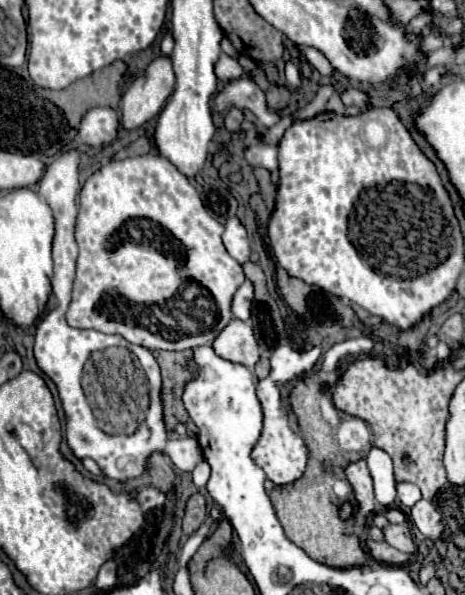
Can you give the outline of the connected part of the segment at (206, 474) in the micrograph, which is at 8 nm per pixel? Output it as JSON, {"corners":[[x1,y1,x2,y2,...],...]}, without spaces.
{"corners":[[202,460,202,462,194,468,192,476,194,476,194,486,196,486,198,490,202,490,202,488,206,486,208,478,210,478,210,466,208,466,208,462,206,462,206,460]]}

